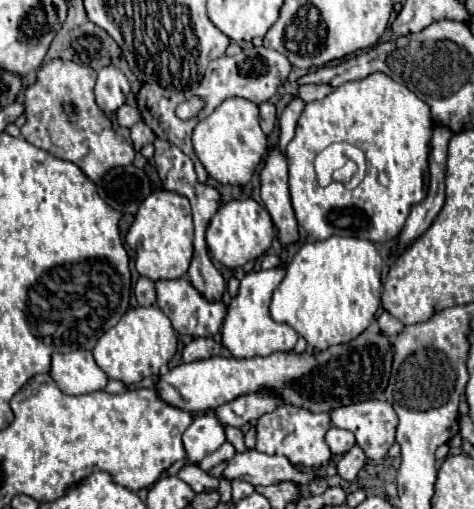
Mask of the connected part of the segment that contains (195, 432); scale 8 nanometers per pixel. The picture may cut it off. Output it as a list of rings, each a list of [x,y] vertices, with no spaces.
[[[211,414],[195,416],[193,424],[183,434],[183,446],[193,464],[199,464],[207,454],[215,452],[225,442],[225,428]]]

